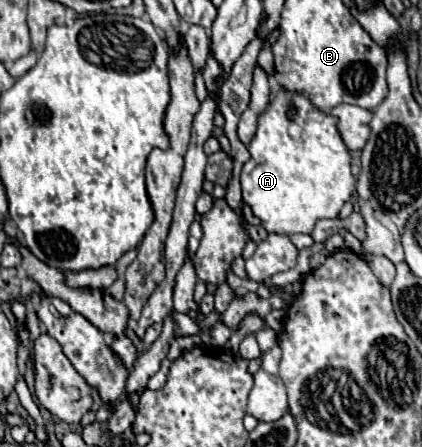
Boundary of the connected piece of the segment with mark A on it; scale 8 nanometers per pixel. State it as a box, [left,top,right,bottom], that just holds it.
[240,87,356,233]

